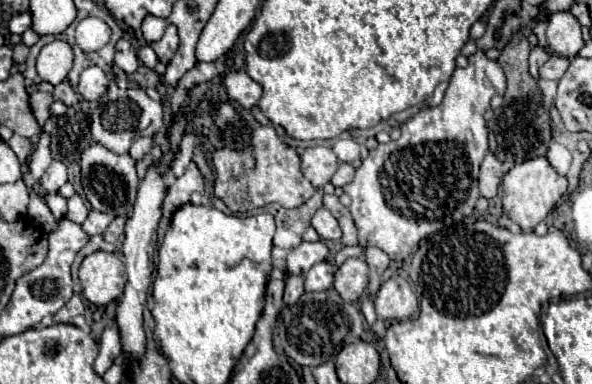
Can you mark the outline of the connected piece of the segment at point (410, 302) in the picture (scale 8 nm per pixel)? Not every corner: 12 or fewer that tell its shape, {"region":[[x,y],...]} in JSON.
{"region":[[398,274],[380,286],[380,320],[406,320],[420,310],[408,280]]}

